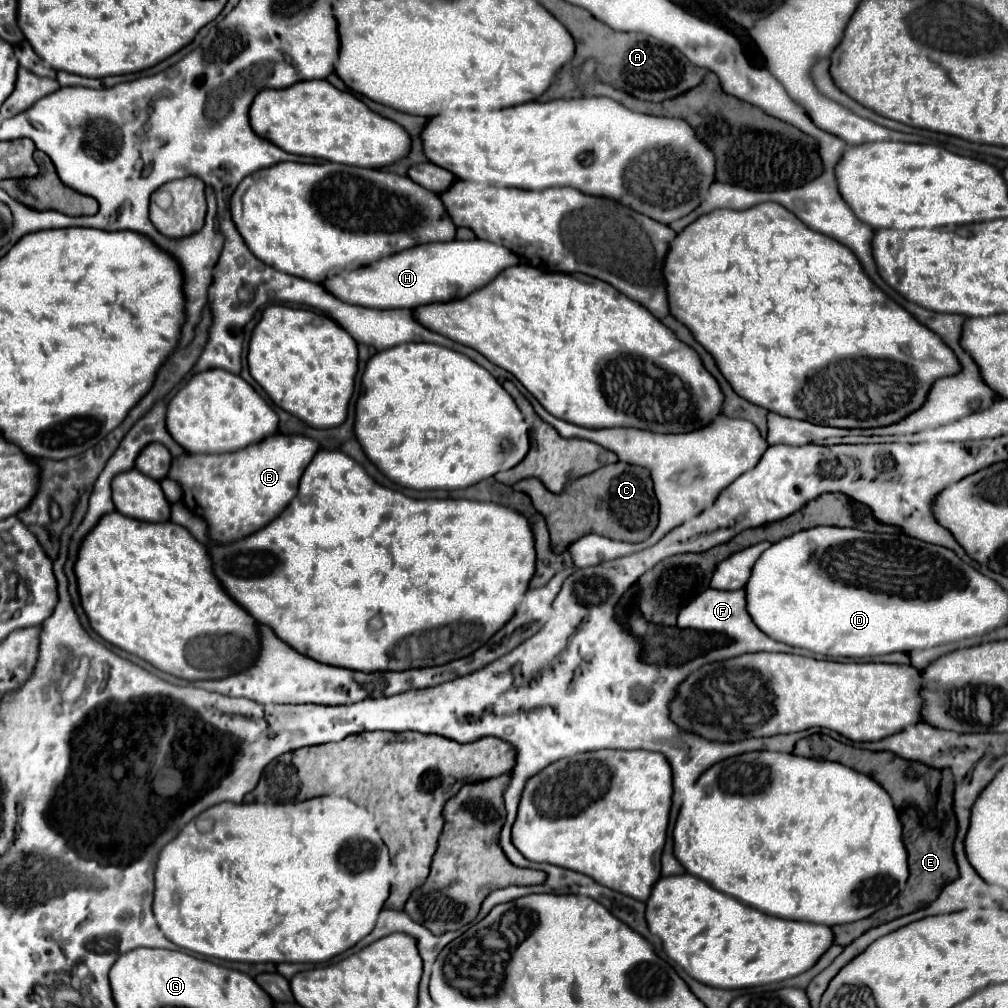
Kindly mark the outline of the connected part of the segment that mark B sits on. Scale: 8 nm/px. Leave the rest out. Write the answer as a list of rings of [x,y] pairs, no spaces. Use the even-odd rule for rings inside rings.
[[[274,433],[268,439],[262,439],[260,443],[248,445],[242,451],[232,451],[228,455],[182,453],[180,457],[172,459],[168,477],[180,483],[184,505],[208,523],[210,537],[216,543],[228,543],[230,539],[236,541],[264,527],[266,523],[270,523],[270,519],[274,519],[274,515],[278,515],[290,503],[290,499],[296,495],[296,487],[300,483],[300,475],[304,473],[304,467],[308,467],[308,463],[312,461],[318,449],[320,443],[314,441],[312,437]]]

